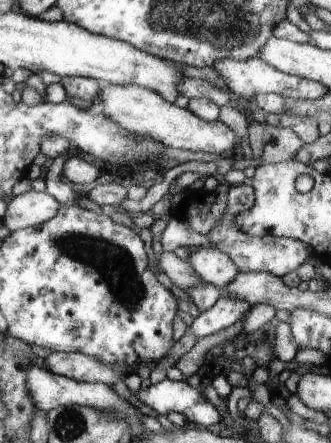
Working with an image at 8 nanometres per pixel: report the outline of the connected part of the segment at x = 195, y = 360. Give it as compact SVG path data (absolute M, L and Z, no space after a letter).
M247 313L236 321L234 325L230 325L230 327L226 327L222 331L217 331L212 335L208 335L208 337L199 337L190 352L180 357L175 365L183 376L187 378L195 374L204 363L206 353L212 347L218 346L225 341L232 341L236 335L240 334L242 320L246 315Z

